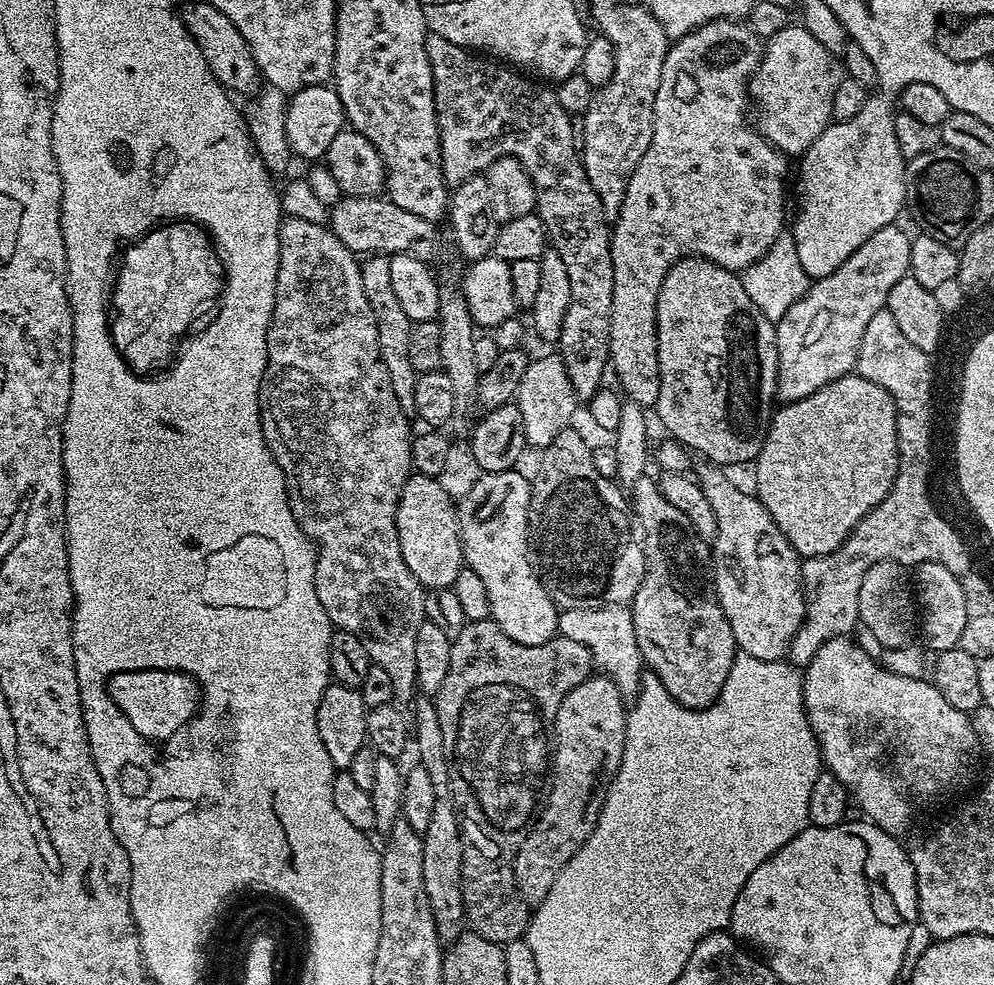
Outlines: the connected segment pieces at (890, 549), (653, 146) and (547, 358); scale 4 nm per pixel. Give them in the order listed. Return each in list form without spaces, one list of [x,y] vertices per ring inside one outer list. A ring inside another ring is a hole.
[[[883,308],[866,322],[866,334],[862,334],[862,346],[858,350],[855,375],[866,378],[878,386],[882,386],[892,395],[896,403],[896,434],[898,440],[898,470],[892,483],[892,489],[858,522],[858,526],[834,550],[825,556],[810,556],[801,563],[800,573],[804,583],[804,621],[794,634],[786,656],[793,665],[806,666],[818,654],[820,647],[835,636],[848,636],[860,624],[858,614],[858,589],[862,587],[862,574],[874,566],[874,562],[893,560],[905,566],[915,566],[922,562],[938,562],[946,566],[956,576],[967,576],[973,571],[972,556],[964,545],[964,540],[952,529],[952,524],[932,505],[932,496],[928,493],[928,467],[932,464],[933,432],[928,429],[928,361],[915,350],[915,346],[902,334],[902,329],[896,325],[894,314]]]
[[[710,20],[700,28],[694,29],[690,34],[686,34],[682,39],[675,41],[669,47],[666,54],[666,62],[662,66],[662,82],[658,82],[658,94],[654,94],[654,134],[650,138],[650,146],[646,146],[646,154],[642,154],[642,162],[638,162],[638,166],[634,166],[634,174],[630,174],[628,185],[626,186],[626,194],[622,202],[622,210],[618,214],[618,218],[611,225],[610,231],[612,233],[612,261],[614,262],[614,298],[610,306],[610,346],[608,347],[608,358],[610,361],[611,371],[616,371],[616,380],[619,391],[623,393],[627,399],[632,400],[641,406],[655,406],[658,402],[658,390],[660,389],[660,375],[658,374],[658,338],[656,337],[656,307],[658,306],[658,290],[662,290],[662,278],[666,278],[666,274],[670,270],[670,266],[674,266],[676,261],[682,256],[701,256],[710,262],[714,262],[718,266],[722,266],[726,270],[740,274],[744,269],[749,268],[754,262],[758,262],[770,250],[770,246],[775,242],[786,228],[786,220],[784,224],[784,179],[788,176],[788,164],[790,164],[789,157],[785,156],[783,152],[779,152],[777,148],[768,140],[760,135],[759,131],[750,123],[744,115],[747,114],[748,108],[750,112],[750,84],[752,74],[755,72],[758,65],[760,65],[760,58],[762,55],[762,40],[757,36],[747,23],[738,20]]]
[[[552,352],[538,359],[531,359],[522,380],[518,384],[514,402],[522,416],[524,442],[529,449],[543,450],[554,442],[556,435],[564,428],[569,427],[571,418],[576,412],[580,398],[576,395],[576,388],[570,383],[566,374],[565,364],[559,353]]]

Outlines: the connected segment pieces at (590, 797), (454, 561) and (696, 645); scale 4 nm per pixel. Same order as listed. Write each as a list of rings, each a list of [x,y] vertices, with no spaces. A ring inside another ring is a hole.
[[[606,675],[589,676],[587,680],[574,686],[574,690],[566,694],[566,698],[562,698],[562,706],[558,706],[558,714],[552,723],[554,747],[550,752],[550,787],[546,792],[546,803],[539,809],[534,823],[529,827],[528,837],[522,842],[516,860],[512,863],[520,897],[528,905],[540,904],[542,898],[550,894],[550,886],[554,886],[554,878],[558,878],[562,866],[566,866],[566,862],[570,862],[570,858],[578,854],[582,842],[590,838],[600,817],[608,785],[616,777],[616,771],[622,762],[627,725],[625,699]]]
[[[413,474],[409,476],[398,498],[396,511],[398,546],[402,546],[402,558],[410,566],[410,574],[418,578],[425,589],[450,588],[465,567],[464,551],[460,541],[460,517],[457,505],[442,490],[437,477]]]
[[[658,490],[653,491],[652,500],[640,500],[637,504],[635,501],[634,516],[638,521],[639,531],[646,541],[644,544],[644,577],[634,594],[634,598],[630,602],[632,621],[634,622],[634,638],[638,642],[640,656],[643,658],[645,665],[650,669],[651,675],[658,677],[662,682],[662,686],[666,686],[666,690],[682,707],[695,709],[708,708],[718,698],[718,694],[734,666],[734,658],[738,655],[734,630],[730,630],[730,622],[726,622],[726,614],[722,610],[722,606],[716,601],[716,587],[712,581],[712,549],[709,541],[702,539],[694,530],[690,518],[686,514],[682,514],[682,510],[678,510],[678,506],[674,506],[673,503],[666,499],[666,494],[662,494]]]

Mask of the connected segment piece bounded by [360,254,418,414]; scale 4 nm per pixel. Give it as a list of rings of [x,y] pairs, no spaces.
[[[383,254],[373,255],[360,264],[362,274],[362,290],[366,290],[366,302],[370,302],[370,310],[374,310],[374,322],[378,330],[378,350],[382,354],[382,363],[386,365],[386,374],[390,374],[390,387],[394,389],[394,398],[398,398],[398,406],[409,414],[414,413],[414,386],[417,372],[410,363],[410,334],[413,321],[406,318],[398,297],[394,295],[394,286],[390,283],[390,259]]]

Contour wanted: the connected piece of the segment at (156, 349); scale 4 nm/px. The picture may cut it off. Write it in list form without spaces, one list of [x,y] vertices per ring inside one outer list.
[[[165,222],[129,243],[123,252],[124,261],[121,264],[119,261],[114,287],[110,292],[110,335],[114,346],[120,351],[120,357],[133,372],[152,374],[163,369],[173,359],[178,345],[193,331],[192,323],[200,319],[203,321],[221,303],[224,294],[224,262],[207,231],[191,222]]]

